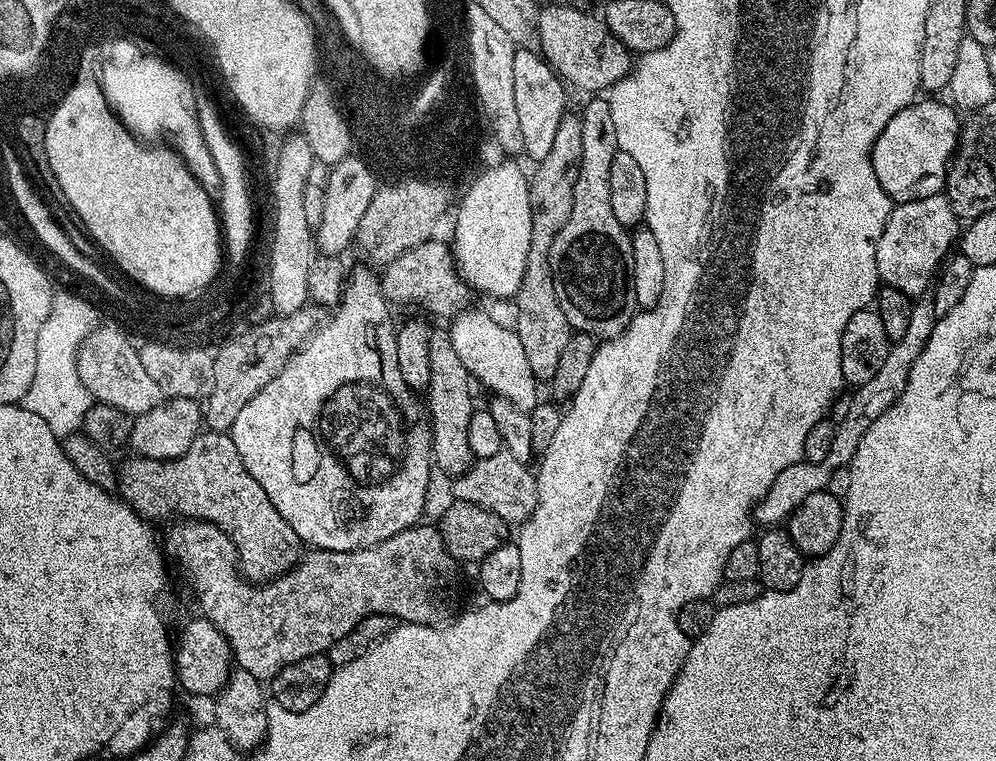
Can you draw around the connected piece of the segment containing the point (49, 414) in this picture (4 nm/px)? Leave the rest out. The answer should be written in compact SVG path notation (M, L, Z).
M57 291L52 297L50 314L46 314L42 330L38 330L34 382L30 382L30 390L26 390L22 403L26 410L38 414L38 418L50 426L57 438L77 435L83 429L86 414L94 403L86 386L82 386L82 378L78 378L76 352L97 324L96 312L90 301L72 292Z

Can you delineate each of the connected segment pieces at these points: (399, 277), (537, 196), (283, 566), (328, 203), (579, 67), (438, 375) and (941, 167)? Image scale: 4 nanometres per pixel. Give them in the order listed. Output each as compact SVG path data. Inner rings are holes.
M433 238L403 252L398 258L383 265L380 277L380 292L393 305L421 304L436 316L455 318L469 307L470 289L456 271L451 247L440 238Z
M565 115L564 121L554 133L554 142L546 158L535 165L536 168L528 176L528 193L530 194L530 254L526 254L526 274L522 274L522 286L514 297L516 303L516 324L514 330L522 342L522 350L526 350L526 362L530 362L530 370L537 381L548 382L555 374L558 358L562 355L574 330L568 324L566 314L562 314L562 306L558 302L558 294L554 290L554 278L550 266L550 246L554 246L554 238L558 238L558 230L566 226L566 218L570 218L570 210L574 202L574 182L578 174L578 166L582 158L582 122L579 115Z
M211 430L201 431L194 438L194 442L190 446L190 450L186 450L186 454L182 454L173 460L159 460L158 458L146 458L145 456L133 455L132 460L128 460L118 468L118 488L122 493L122 499L132 506L132 509L143 516L149 522L155 520L164 520L167 516L176 516L172 518L187 518L193 522L203 522L205 524L213 524L218 526L228 535L230 542L236 547L238 557L238 568L241 573L249 581L263 582L266 580L275 580L276 577L282 575L283 572L291 572L302 555L302 542L298 538L298 534L294 534L294 526L290 526L290 522L286 522L286 518L282 518L282 514L278 514L278 510L274 510L274 502L270 502L270 498L266 498L266 490L262 490L262 486L258 486L258 482L254 482L250 470L246 470L246 466L242 466L242 458L238 455L238 446L234 446L231 435L228 432L214 432Z
M349 154L342 162L331 165L327 172L328 181L323 181L322 184L325 197L322 222L318 222L314 229L316 247L325 256L343 257L344 251L350 246L353 247L362 214L366 214L366 206L370 206L370 198L374 198L378 187L377 173L370 167L367 159L356 154Z
M552 4L549 8L544 6L539 9L537 34L541 38L540 52L561 81L568 86L573 84L584 92L592 92L588 94L603 93L632 70L633 53L611 32L599 15L591 16L568 4Z
M433 331L428 338L430 350L430 382L426 389L426 414L432 429L432 459L435 467L440 468L455 478L462 475L474 462L470 450L470 418L474 411L472 405L472 388L474 381L471 374L462 366L462 358L452 345L453 337L447 331Z
M940 98L917 99L910 106L898 110L890 122L878 134L878 138L872 147L872 165L874 174L878 176L878 182L882 184L882 190L896 204L905 204L914 202L918 198L930 198L938 196L944 192L944 179L948 177L948 165L952 163L956 155L956 144L960 140L960 130L962 127L961 117L957 109L951 103L943 104Z

